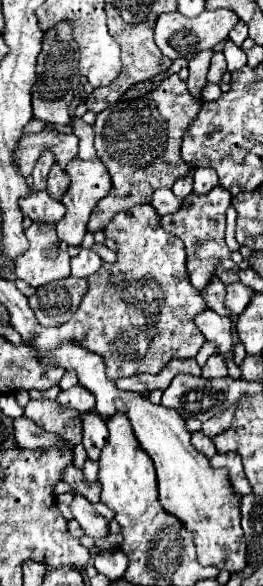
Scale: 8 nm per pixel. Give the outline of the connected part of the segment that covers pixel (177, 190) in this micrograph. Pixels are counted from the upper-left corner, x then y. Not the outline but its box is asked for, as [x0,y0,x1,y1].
[173,176,193,198]

